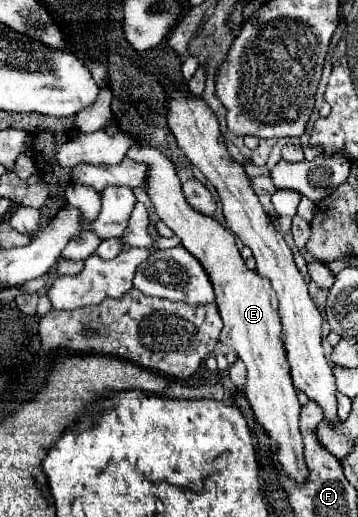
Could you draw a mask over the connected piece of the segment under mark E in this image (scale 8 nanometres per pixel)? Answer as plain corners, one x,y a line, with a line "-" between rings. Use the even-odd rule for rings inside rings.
137,144
129,149
127,157
137,163
149,165
149,185
145,187
145,191
155,205
155,213
177,237
181,237
183,247
193,257
197,257
197,261
207,271
209,281
213,283
215,303
223,319
219,341
231,347
247,367
245,397
255,413
257,423
271,437
271,453
277,471
285,473
295,483
305,483
309,469
305,465
303,439
299,431
301,405
297,401
297,391
291,381
291,367
287,361
285,345
281,341
283,329
277,313
277,295
269,285
269,279
247,269
229,229
225,229
213,217
205,217
203,213
189,209
181,193
181,183
173,169
173,163
161,151
145,144

